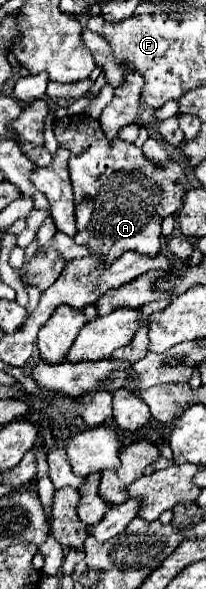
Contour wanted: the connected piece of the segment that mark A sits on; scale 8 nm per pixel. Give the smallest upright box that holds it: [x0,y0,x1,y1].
[54,115,188,267]

